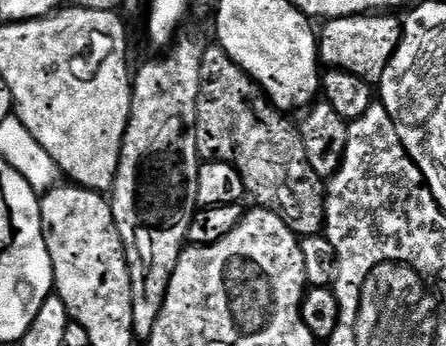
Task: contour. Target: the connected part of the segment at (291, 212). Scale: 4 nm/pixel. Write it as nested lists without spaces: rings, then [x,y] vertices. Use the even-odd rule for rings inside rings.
[[[216,44],[206,45],[201,65],[197,123],[193,129],[198,159],[232,164],[243,180],[246,195],[250,199],[253,197],[258,207],[275,212],[302,239],[312,238],[320,235],[325,228],[326,183],[317,175],[315,168],[307,164],[307,152],[303,152],[300,133],[294,123],[292,126],[285,118],[288,117],[265,97],[265,91],[237,67],[225,50]]]

